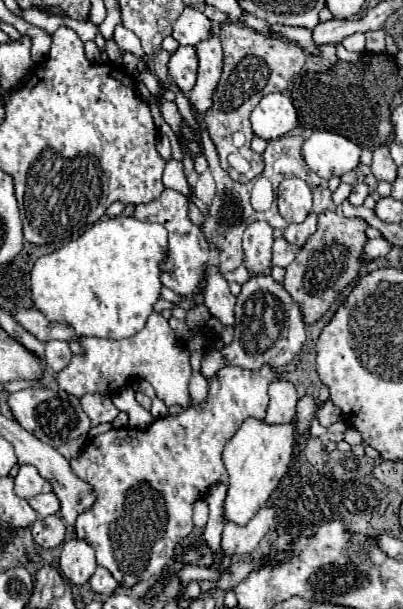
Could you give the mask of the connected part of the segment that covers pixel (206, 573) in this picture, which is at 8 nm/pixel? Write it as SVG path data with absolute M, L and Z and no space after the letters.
M216 564L214 568L198 568L198 566L184 566L176 572L178 580L180 580L180 588L184 588L188 582L192 580L216 580L220 574L222 566Z

